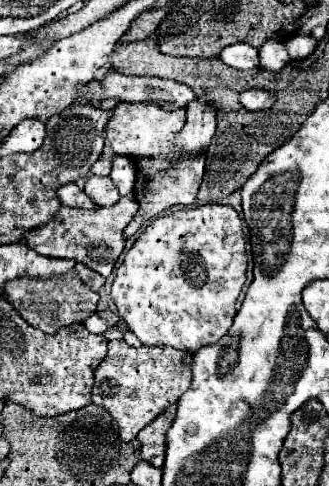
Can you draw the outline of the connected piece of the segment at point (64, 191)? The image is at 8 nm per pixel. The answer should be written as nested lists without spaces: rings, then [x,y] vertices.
[[[74,182],[60,186],[58,188],[58,200],[62,206],[76,206],[76,208],[98,208],[94,206],[94,202],[84,194],[84,190],[80,190]]]

